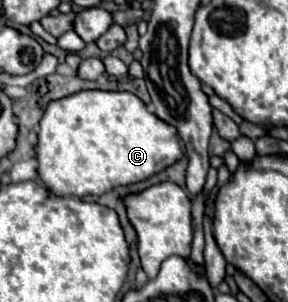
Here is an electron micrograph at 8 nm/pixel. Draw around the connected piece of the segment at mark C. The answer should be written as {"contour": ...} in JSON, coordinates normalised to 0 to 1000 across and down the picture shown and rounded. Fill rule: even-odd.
{"contour":[[[288,298],[288,305],[267,305],[267,311],[247,311],[247,318],[226,318],[212,331],[184,331],[170,338],[149,391],[142,391],[142,411],[135,411],[135,477],[122,490],[122,517],[128,517],[128,543],[135,543],[135,589],[142,603],[198,649],[267,649],[267,656],[288,656],[288,649],[351,649],[365,642],[372,629],[399,623],[399,616],[455,616],[455,609],[483,609],[483,603],[503,603],[517,596],[531,576],[601,550],[608,536],[622,536],[642,503],[635,503],[635,483],[628,483],[628,464],[615,450],[615,424],[608,417],[587,417],[580,404],[566,404],[559,391],[545,391],[531,371],[517,371],[503,358],[503,344],[455,305],[358,305],[358,298]]]}

